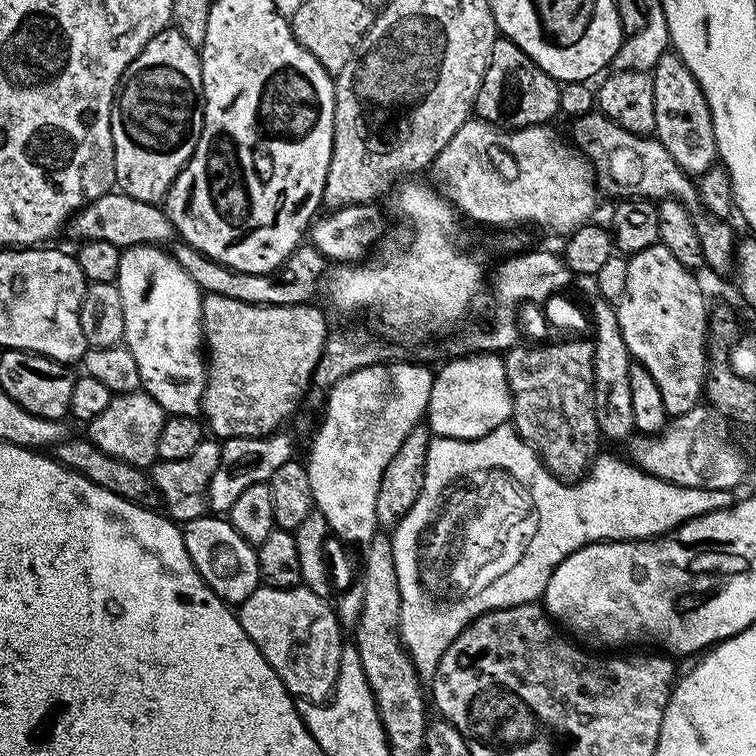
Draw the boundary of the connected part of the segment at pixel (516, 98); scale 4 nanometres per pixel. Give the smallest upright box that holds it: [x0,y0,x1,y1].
[475,38,561,130]

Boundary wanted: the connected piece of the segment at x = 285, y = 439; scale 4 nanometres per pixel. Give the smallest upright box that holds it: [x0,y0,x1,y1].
[208,430,294,514]

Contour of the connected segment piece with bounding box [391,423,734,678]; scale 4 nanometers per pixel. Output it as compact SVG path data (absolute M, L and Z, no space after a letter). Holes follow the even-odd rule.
M511 423L473 440L441 436L429 439L422 494L418 494L418 502L410 506L410 514L406 514L391 533L398 590L402 590L400 641L420 677L433 676L450 642L454 642L465 626L483 612L539 601L553 570L579 548L609 540L647 540L663 536L687 520L720 508L731 508L734 503L731 491L678 486L641 472L627 459L615 460L604 455L597 455L583 478L565 482L548 470L539 454L518 435ZM504 483L510 494L526 494L505 497L506 500L499 504L481 505L483 492L494 494ZM508 546L517 550L513 557L508 556Z

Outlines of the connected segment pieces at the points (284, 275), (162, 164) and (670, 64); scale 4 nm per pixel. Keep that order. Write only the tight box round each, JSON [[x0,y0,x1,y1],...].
[[167,239,329,306],[112,27,204,204],[651,50,718,178]]

